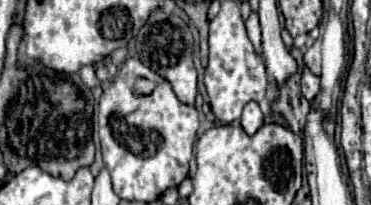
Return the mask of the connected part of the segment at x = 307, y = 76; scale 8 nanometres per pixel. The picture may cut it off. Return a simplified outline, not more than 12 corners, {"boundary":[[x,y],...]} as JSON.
{"boundary":[[302,71],[302,93],[312,101],[320,91],[320,77]]}

